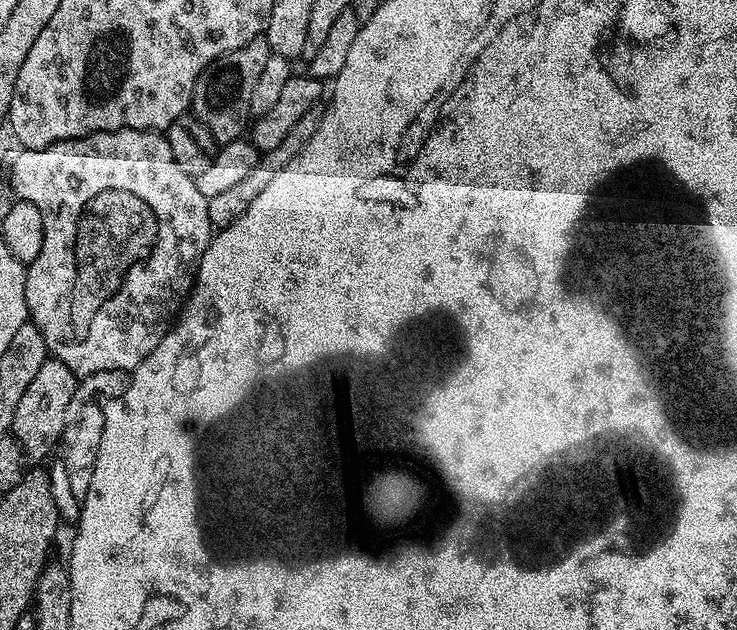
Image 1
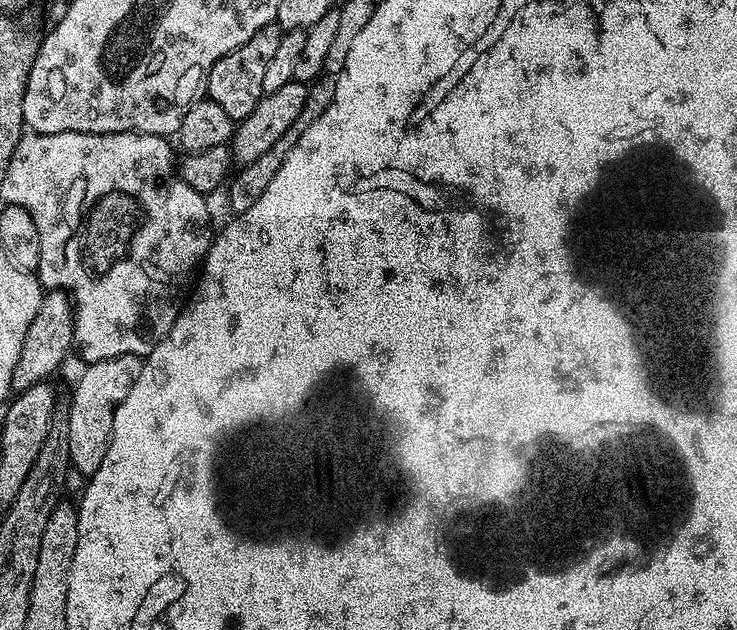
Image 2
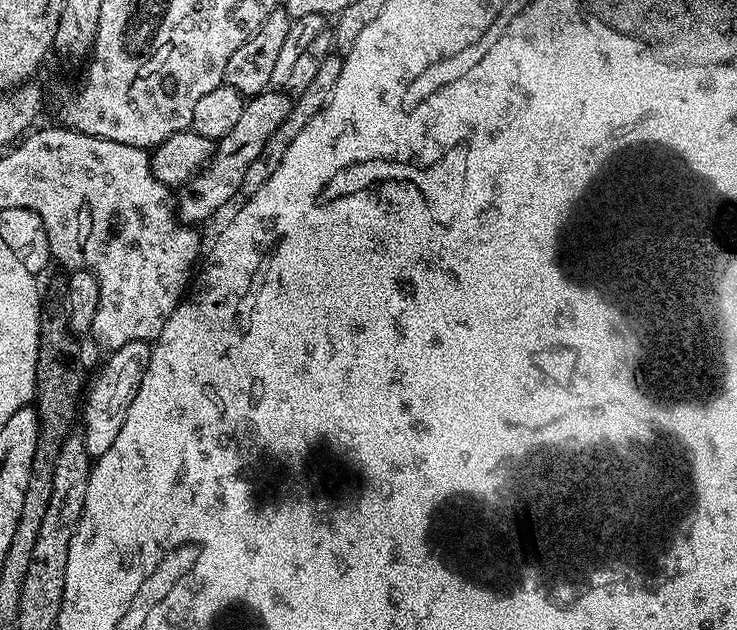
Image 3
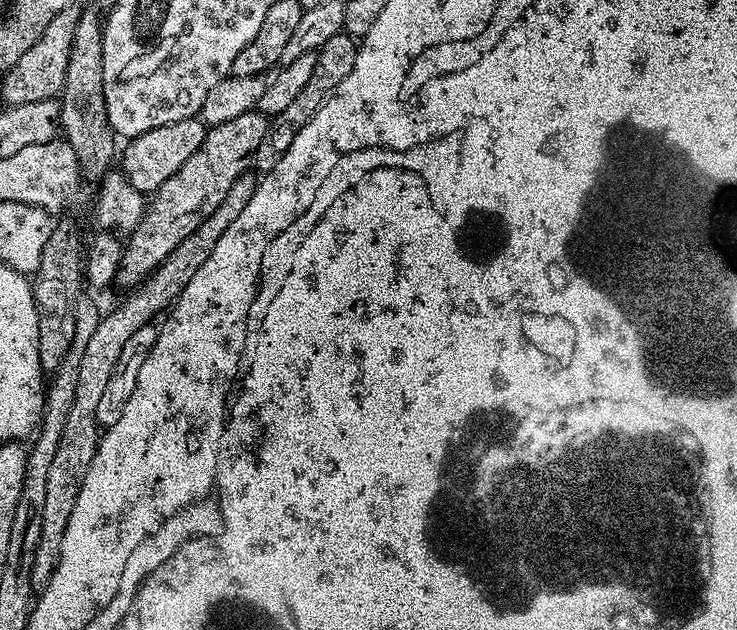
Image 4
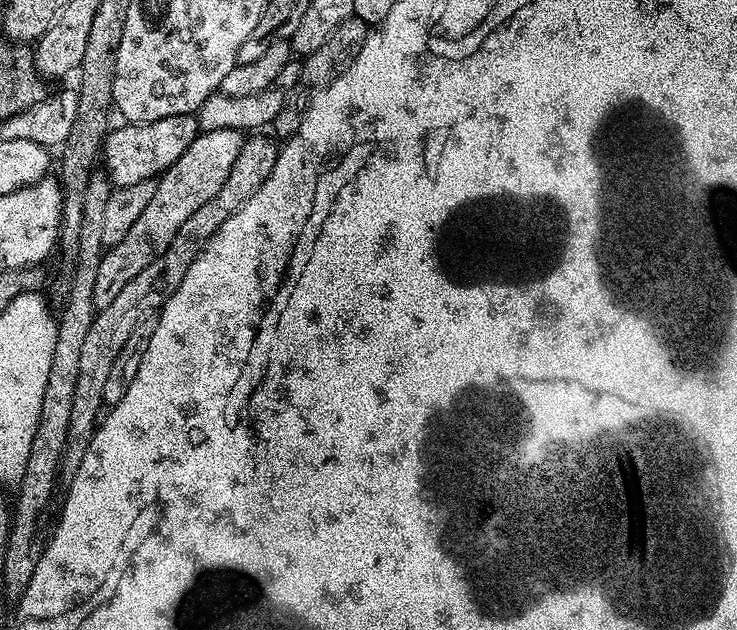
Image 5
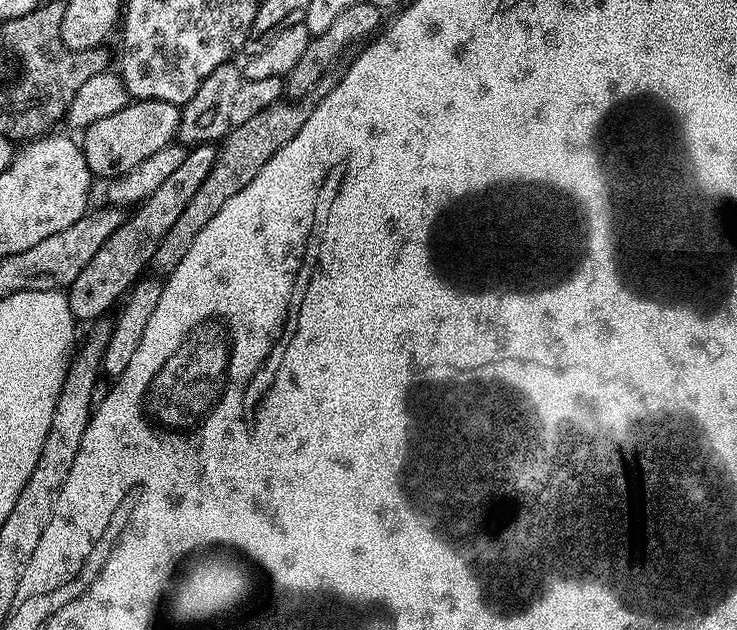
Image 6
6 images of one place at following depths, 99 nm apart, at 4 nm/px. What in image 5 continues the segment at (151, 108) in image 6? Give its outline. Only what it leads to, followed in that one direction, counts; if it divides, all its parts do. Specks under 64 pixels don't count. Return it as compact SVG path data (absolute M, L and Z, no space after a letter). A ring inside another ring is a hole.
M195 115L158 118L158 122L145 124L124 122L121 125L121 128L113 127L109 131L102 149L102 168L103 164L105 168L103 171L117 188L156 180L161 172L178 162L178 158L182 158L186 146L190 146L190 142L194 142L198 135L198 120Z

